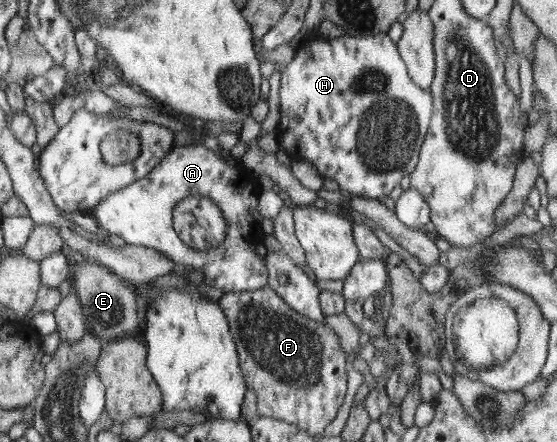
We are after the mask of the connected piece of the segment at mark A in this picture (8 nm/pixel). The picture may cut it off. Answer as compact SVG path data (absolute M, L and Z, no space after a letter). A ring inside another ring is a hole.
M208 144L205 145L184 145L184 146L173 146L169 150L169 153L166 155L164 160L153 170L152 173L148 174L146 177L142 178L141 181L134 182L133 185L126 186L126 189L114 192L110 194L109 197L105 199L102 203L98 203L96 207L94 207L95 215L92 216L92 219L96 222L98 226L98 230L104 230L108 232L108 234L115 234L126 241L127 246L130 245L142 245L147 246L148 248L153 248L158 252L161 252L164 256L167 256L170 260L173 260L175 264L180 264L180 266L185 266L190 271L200 270L204 274L204 282L203 285L212 286L212 288L223 290L227 293L230 292L243 292L243 291L254 291L262 289L263 286L268 284L269 280L269 269L266 266L265 257L261 257L253 246L256 243L262 242L262 236L259 238L254 238L254 228L258 228L258 224L262 222L262 218L260 218L260 214L258 214L258 182L256 182L256 173L248 170L244 164L239 166L228 166L222 158L220 158L220 154L216 154L216 152L212 152L212 149ZM188 196L206 196L206 198L210 198L220 211L222 211L222 218L226 220L226 224L228 224L228 231L226 231L226 239L224 239L224 243L218 246L217 248L211 248L210 250L198 250L196 248L190 248L188 245L184 244L178 235L176 235L176 231L174 231L174 219L172 219L172 210L176 208L176 204L180 202L180 200L184 200L184 198L188 198Z

